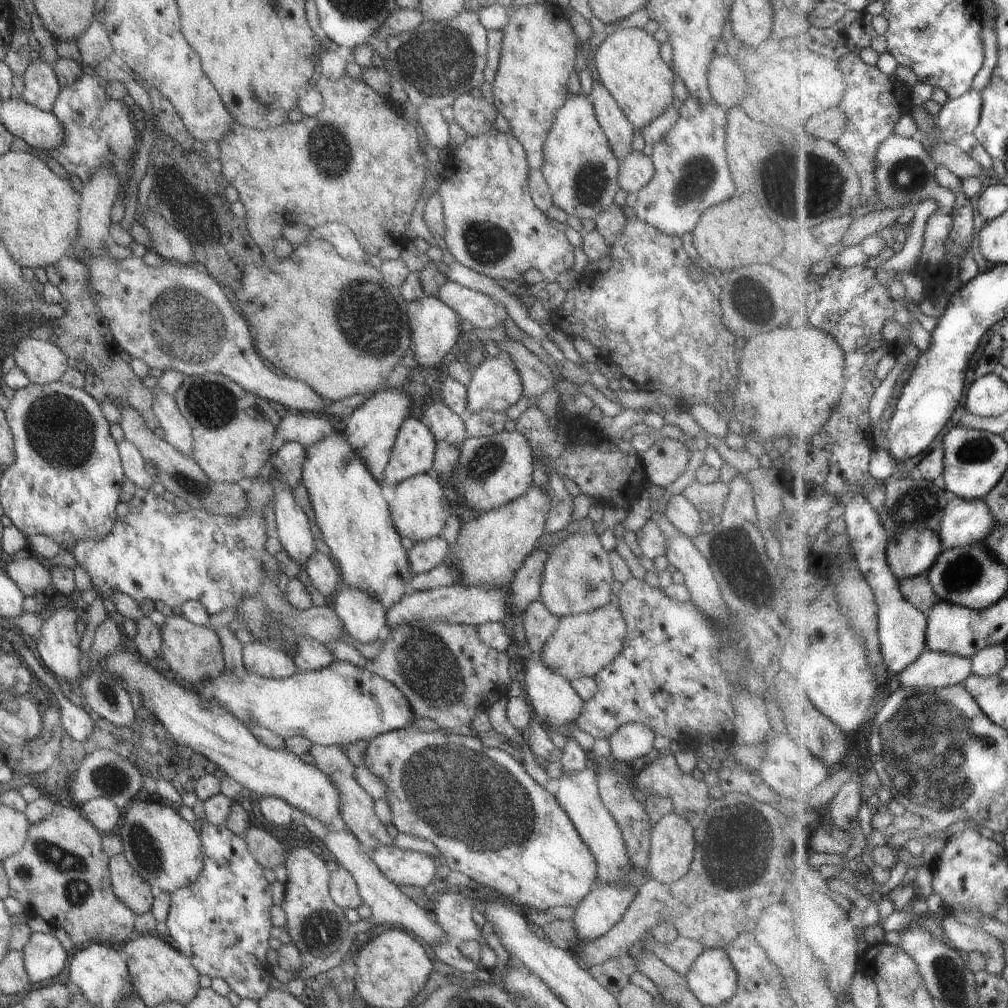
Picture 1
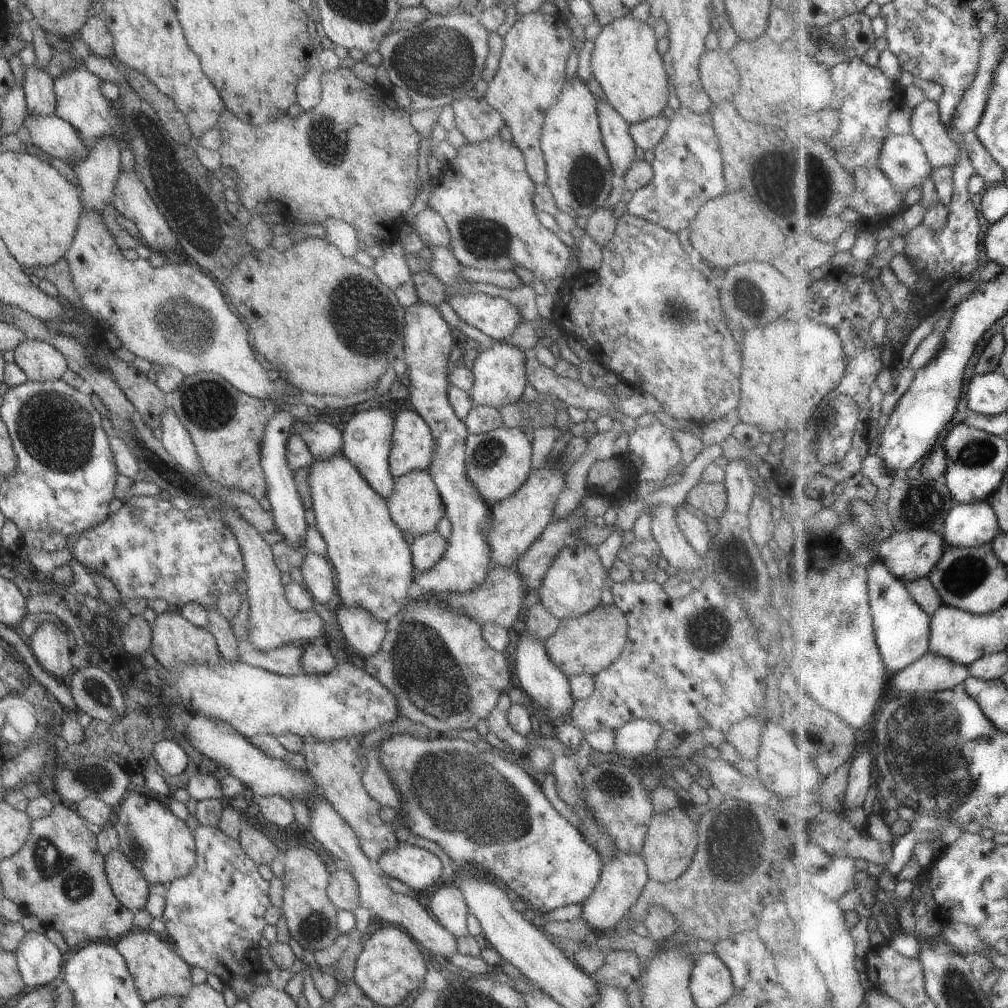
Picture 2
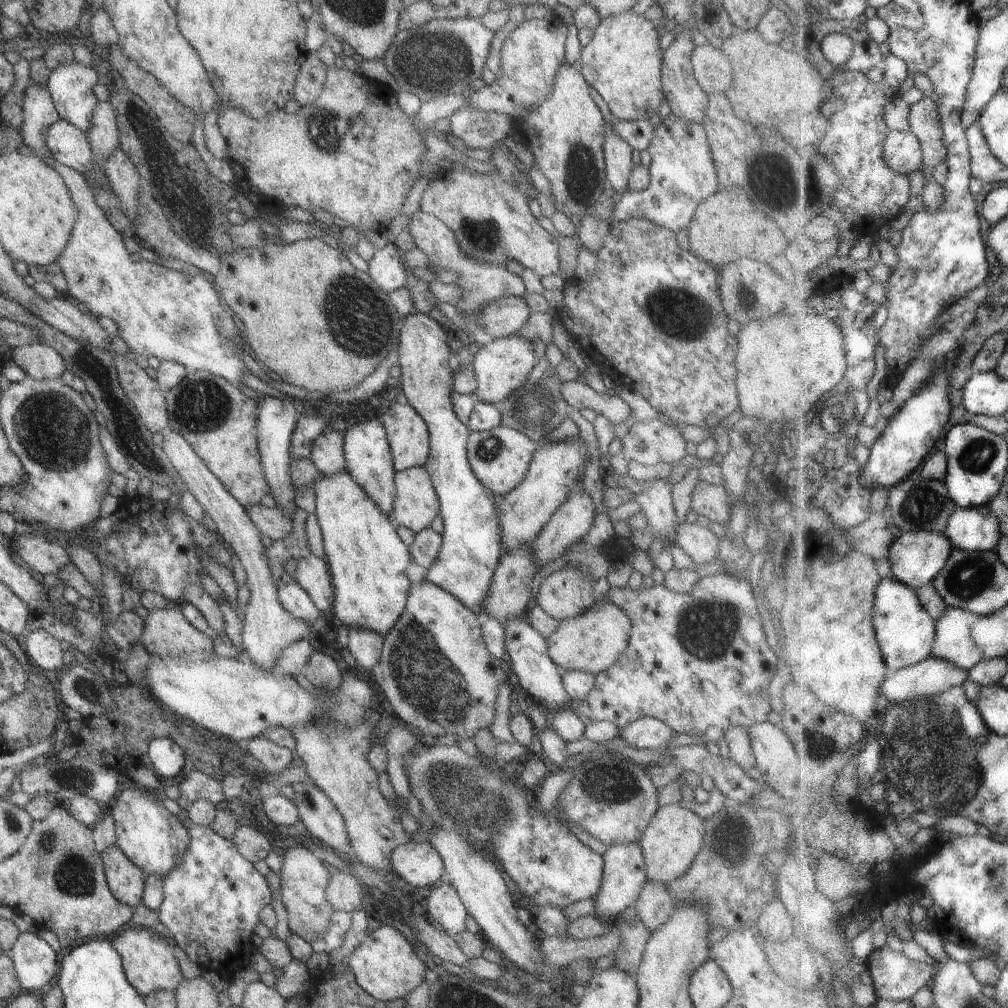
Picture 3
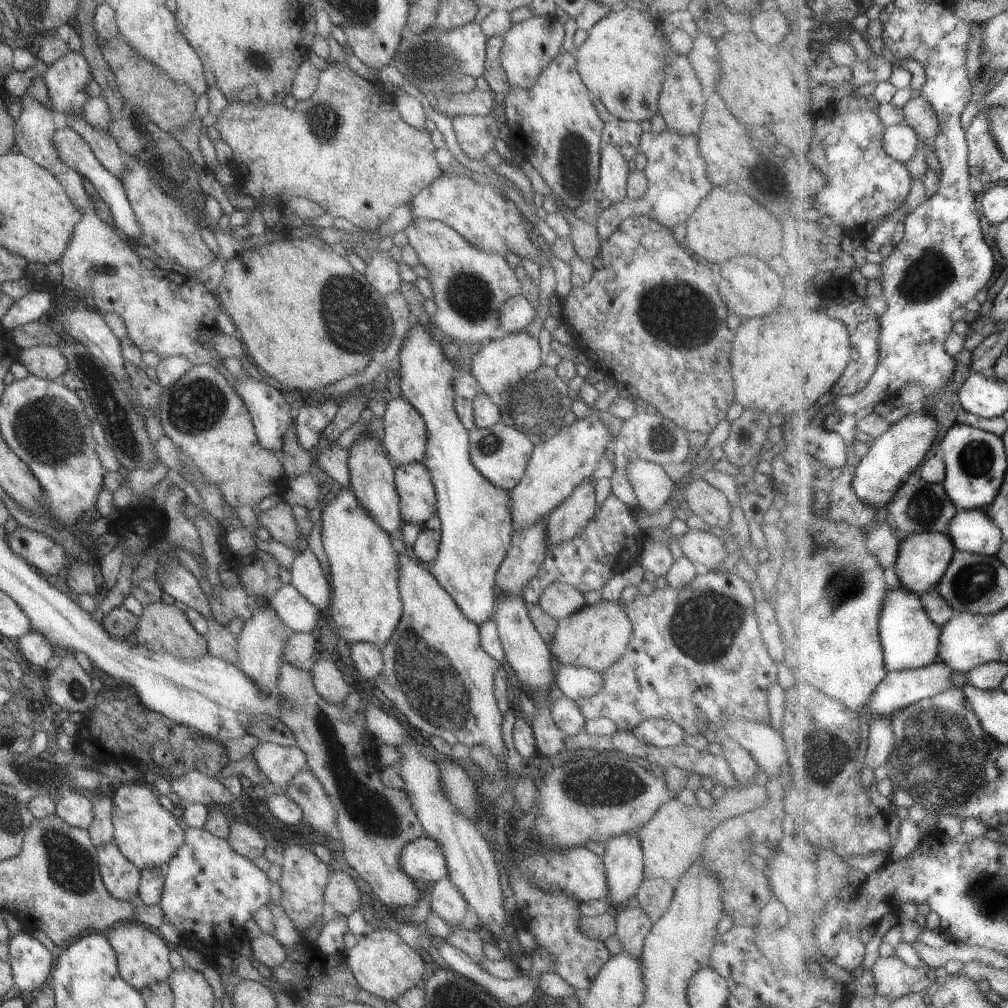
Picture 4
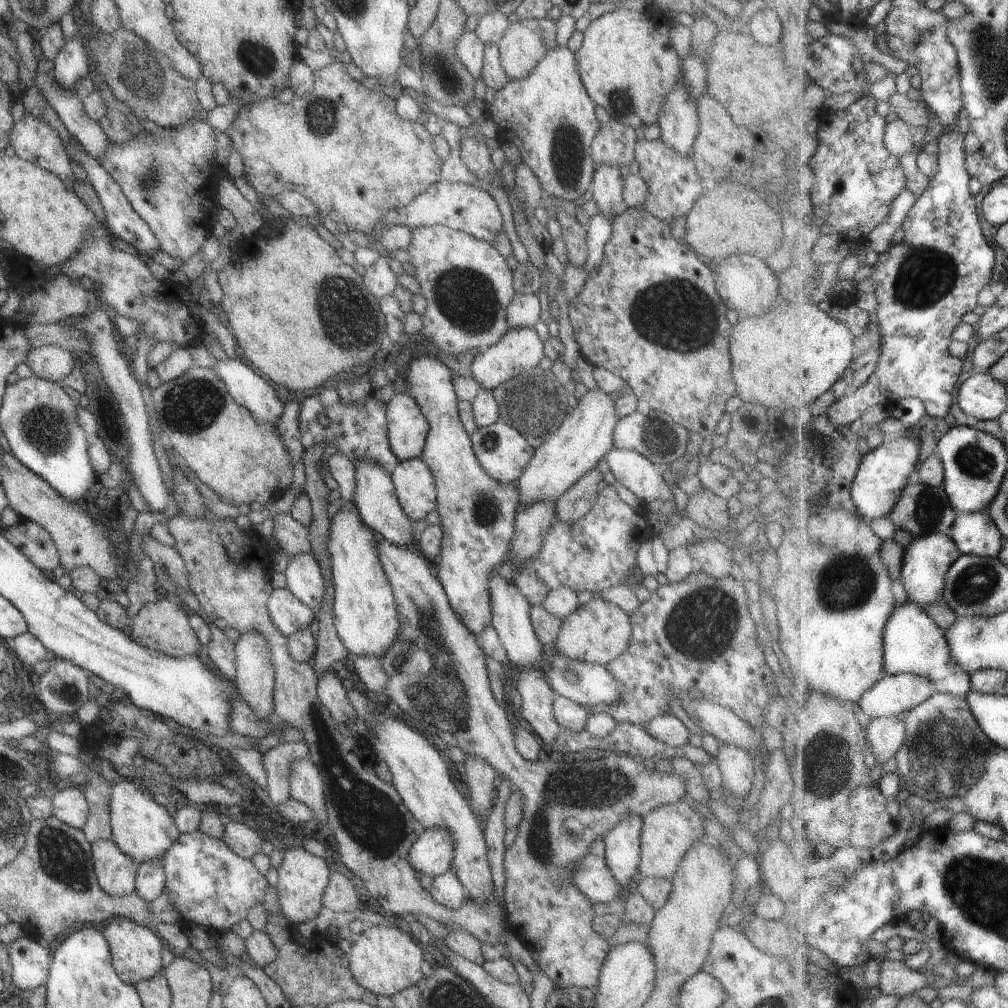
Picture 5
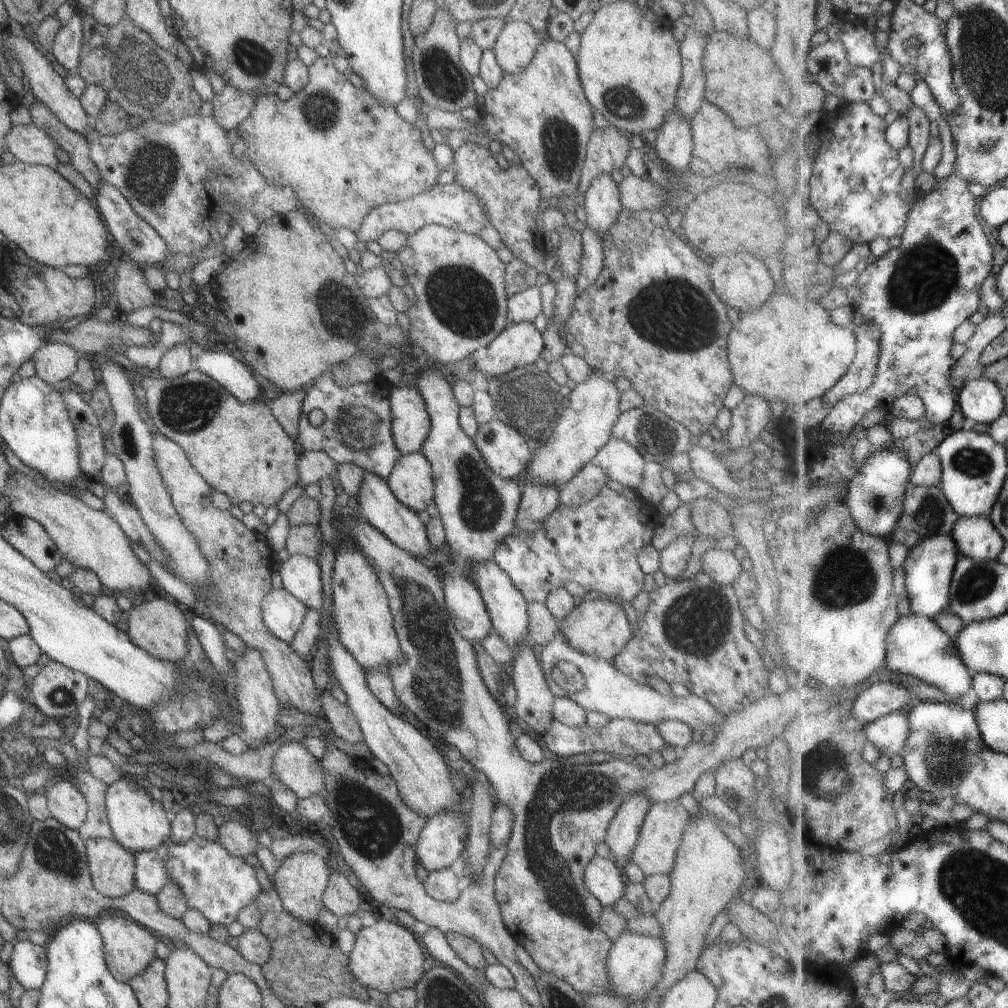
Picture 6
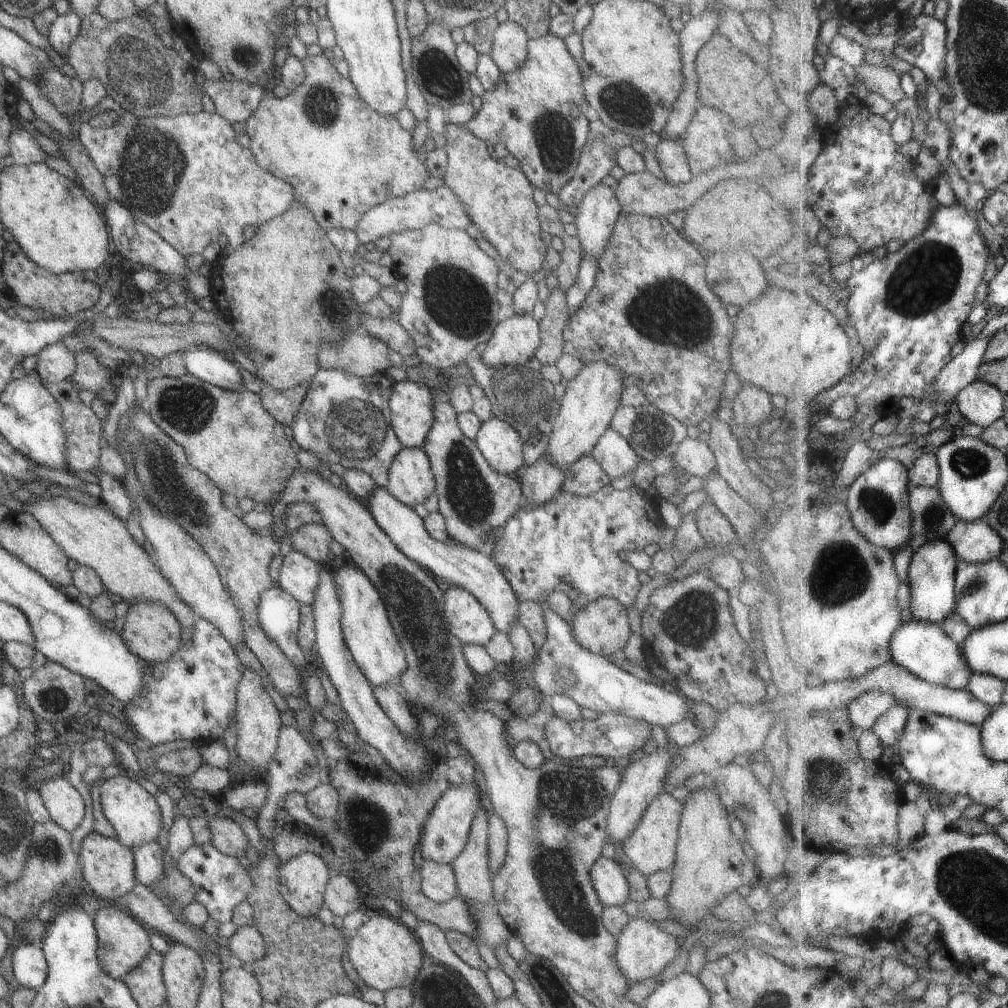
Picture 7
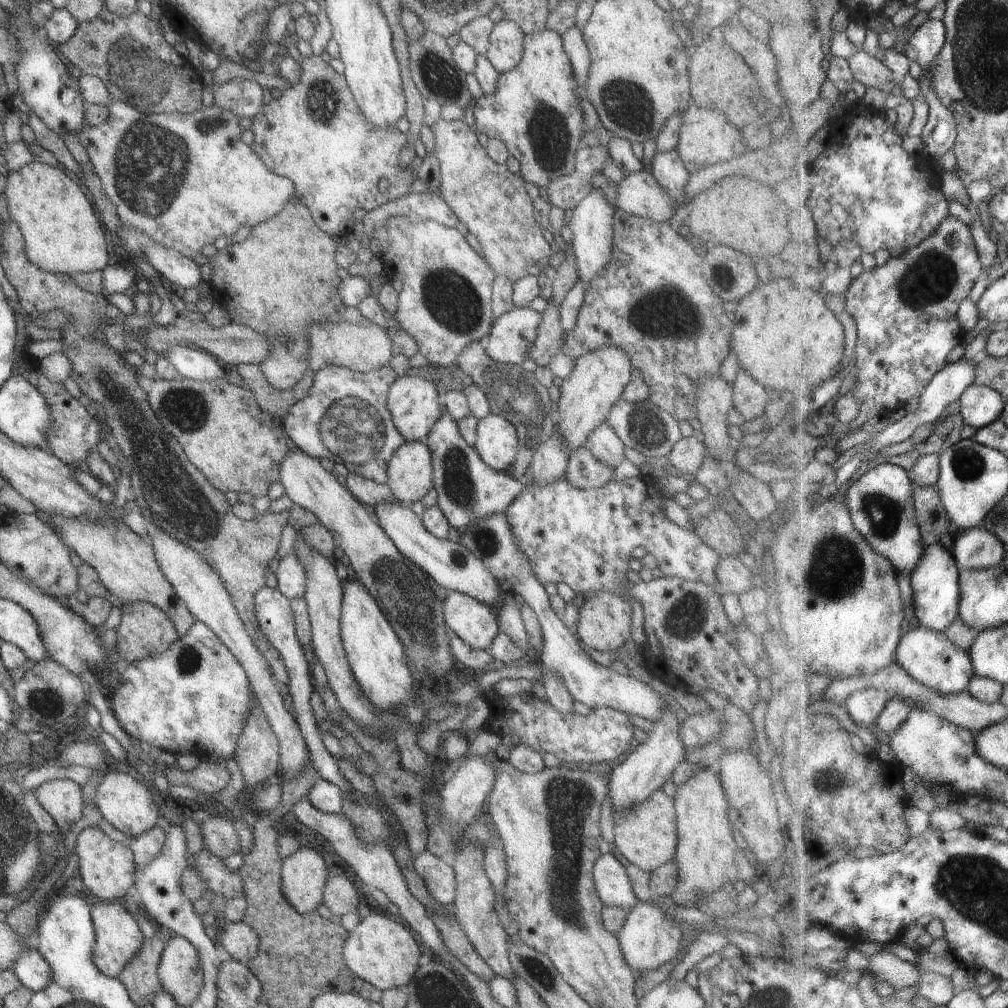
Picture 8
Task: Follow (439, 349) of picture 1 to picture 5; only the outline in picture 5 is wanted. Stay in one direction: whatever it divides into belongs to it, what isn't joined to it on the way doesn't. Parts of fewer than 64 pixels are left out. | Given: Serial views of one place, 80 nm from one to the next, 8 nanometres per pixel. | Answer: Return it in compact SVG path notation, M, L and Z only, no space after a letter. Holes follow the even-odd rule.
M416 355L407 362L404 383L405 394L414 398L421 414L428 424L427 436L420 454L420 459L430 470L435 489L435 510L440 518L442 539L438 552L437 580L442 586L449 606L458 619L475 636L490 624L490 600L488 578L493 570L504 560L510 547L510 538L514 531L514 518L518 508L518 496L514 484L498 483L489 478L477 462L471 448L469 435L458 419L457 403L452 377L449 369L434 356Z

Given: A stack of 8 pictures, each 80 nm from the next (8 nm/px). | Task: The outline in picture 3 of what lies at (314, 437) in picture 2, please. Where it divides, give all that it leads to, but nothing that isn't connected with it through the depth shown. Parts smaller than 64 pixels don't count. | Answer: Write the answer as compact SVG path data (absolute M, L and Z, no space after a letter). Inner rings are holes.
M328 428L313 440L310 459L319 473L332 475L343 471L343 437L343 432Z

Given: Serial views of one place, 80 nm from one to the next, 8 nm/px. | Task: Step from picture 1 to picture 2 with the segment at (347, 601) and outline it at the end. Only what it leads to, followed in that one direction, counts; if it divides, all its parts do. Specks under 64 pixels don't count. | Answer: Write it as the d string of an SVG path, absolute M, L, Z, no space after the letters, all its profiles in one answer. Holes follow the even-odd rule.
M358 606L339 607L334 617L345 642L355 650L353 654L363 660L380 647L390 624Z

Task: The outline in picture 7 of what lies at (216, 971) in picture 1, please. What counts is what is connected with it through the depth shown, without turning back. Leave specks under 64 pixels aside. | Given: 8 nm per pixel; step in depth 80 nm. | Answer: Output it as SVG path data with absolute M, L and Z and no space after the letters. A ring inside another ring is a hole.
M191 843L179 854L175 866L177 870L189 879L194 893L193 898L199 902L207 916L215 922L227 922L230 920L233 909L245 902L248 892L252 887L252 880L248 876L248 870L239 863L236 857L228 857L211 843Z

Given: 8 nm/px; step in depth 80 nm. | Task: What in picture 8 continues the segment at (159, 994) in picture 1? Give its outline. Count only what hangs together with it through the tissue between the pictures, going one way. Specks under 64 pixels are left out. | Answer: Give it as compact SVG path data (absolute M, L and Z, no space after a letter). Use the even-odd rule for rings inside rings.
M99 901L90 907L90 919L94 930L92 961L96 969L105 976L116 977L134 957L143 940L139 926L126 901Z

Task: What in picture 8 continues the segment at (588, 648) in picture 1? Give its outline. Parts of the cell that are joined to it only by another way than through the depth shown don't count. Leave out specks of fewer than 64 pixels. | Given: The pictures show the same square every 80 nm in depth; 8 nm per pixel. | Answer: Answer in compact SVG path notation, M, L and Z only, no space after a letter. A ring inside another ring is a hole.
M599 591L592 597L585 598L579 606L575 634L577 634L579 642L589 650L615 652L630 638L630 616L631 606L628 600L623 600L620 596L607 591Z

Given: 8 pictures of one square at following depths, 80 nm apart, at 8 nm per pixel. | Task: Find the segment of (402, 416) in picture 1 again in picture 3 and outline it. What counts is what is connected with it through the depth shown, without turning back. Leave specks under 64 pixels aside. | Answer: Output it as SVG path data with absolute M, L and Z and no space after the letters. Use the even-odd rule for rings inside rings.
M367 417L346 429L342 444L343 468L351 478L361 487L372 503L376 504L387 516L390 514L394 497L394 468L386 432L380 418Z

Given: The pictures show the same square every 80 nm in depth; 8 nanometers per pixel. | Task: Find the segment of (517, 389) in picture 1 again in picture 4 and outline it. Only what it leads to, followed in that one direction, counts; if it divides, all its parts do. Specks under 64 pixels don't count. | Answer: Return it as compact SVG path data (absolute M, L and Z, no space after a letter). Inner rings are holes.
M523 331L497 337L482 344L471 357L470 373L476 380L479 392L487 395L492 402L498 400L500 394L518 380L526 377L540 366L539 345L535 338Z

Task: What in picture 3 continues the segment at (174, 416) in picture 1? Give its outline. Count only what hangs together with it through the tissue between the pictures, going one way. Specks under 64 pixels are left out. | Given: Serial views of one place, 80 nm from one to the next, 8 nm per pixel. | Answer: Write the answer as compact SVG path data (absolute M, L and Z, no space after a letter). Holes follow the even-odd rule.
M165 427L160 433L162 434L160 447L165 456L182 478L188 492L197 500L205 514L209 514L209 518L213 520L217 536L221 537L223 542L232 548L232 552L239 559L241 568L245 571L249 600L246 602L247 605L240 627L241 653L245 656L245 660L249 660L250 663L254 664L254 667L259 667L271 673L274 660L278 652L285 648L285 645L303 637L309 638L310 624L291 616L279 604L276 597L277 580L272 577L272 572L266 559L266 547L261 543L261 534L246 515L244 508L223 488L217 478L207 470L205 463L193 452L186 440L181 435L178 435L178 432Z

